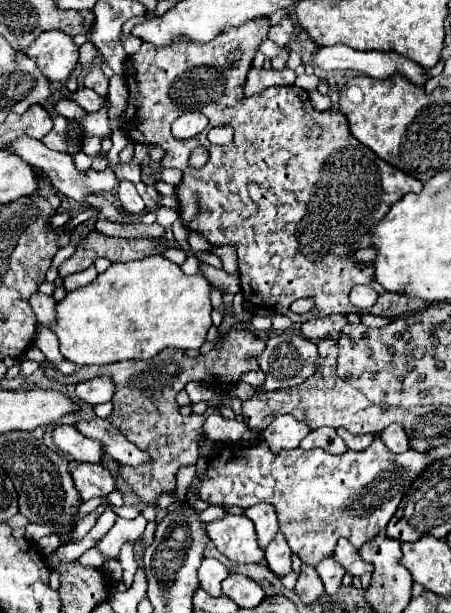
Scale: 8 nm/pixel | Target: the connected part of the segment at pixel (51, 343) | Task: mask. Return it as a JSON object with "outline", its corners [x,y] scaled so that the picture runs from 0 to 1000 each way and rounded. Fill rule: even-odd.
{"outline":[[[84,532],[84,542],[80,542],[80,551],[75,551],[75,561],[93,571],[93,577],[102,581],[106,591],[115,591],[137,610],[164,610],[169,607],[169,594],[146,587],[137,577],[133,577],[133,564],[129,564],[129,551],[115,538],[106,535],[93,535]]]}

